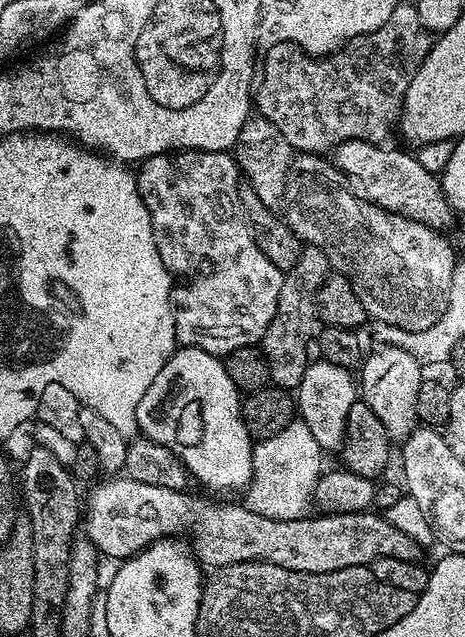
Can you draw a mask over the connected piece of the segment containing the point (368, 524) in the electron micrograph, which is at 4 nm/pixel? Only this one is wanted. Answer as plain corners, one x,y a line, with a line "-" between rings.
118,478
95,483
90,497
84,500
85,539
92,541
103,557
111,556
114,562
129,560
167,538
188,538
198,563
210,570
263,560
288,570
328,574
348,566
370,566
376,558
385,556
405,560
418,560
420,556
419,544
374,510
307,514
298,520
277,520
256,514
242,502
209,504
198,496
190,496
189,491
148,486
148,482
129,478
114,479

